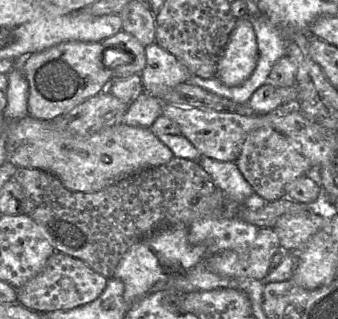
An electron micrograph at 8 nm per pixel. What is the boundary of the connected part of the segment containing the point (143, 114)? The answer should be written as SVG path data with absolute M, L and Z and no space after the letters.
M144 91L134 101L121 122L135 127L151 128L154 121L162 116L164 102Z

